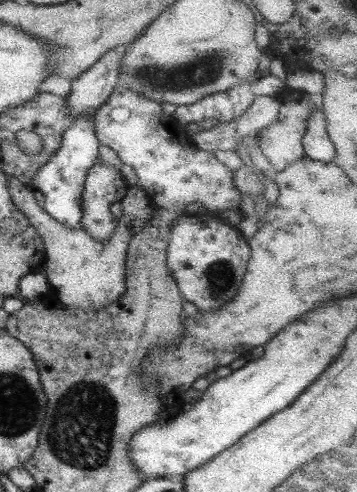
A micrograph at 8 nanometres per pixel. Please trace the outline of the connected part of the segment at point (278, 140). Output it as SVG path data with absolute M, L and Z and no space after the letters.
M309 94L280 103L276 121L256 133L257 146L272 165L271 173L282 171L289 163L304 157L301 139L314 104Z

